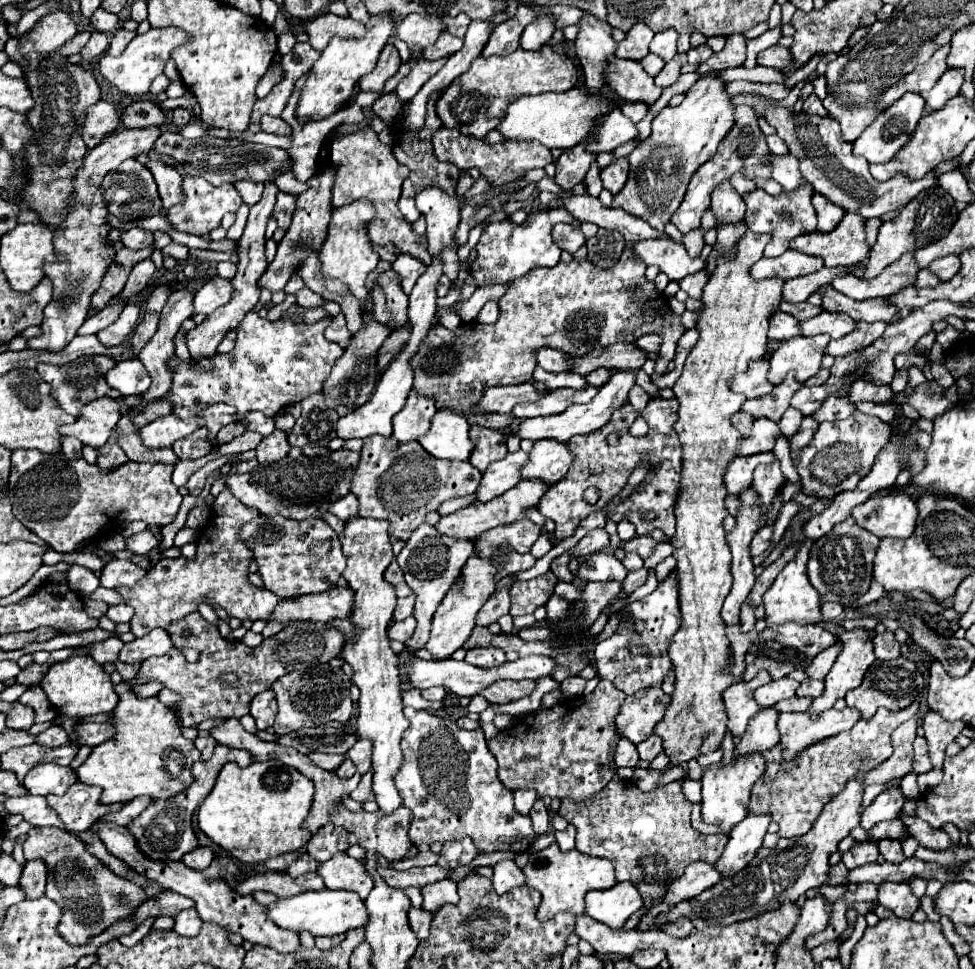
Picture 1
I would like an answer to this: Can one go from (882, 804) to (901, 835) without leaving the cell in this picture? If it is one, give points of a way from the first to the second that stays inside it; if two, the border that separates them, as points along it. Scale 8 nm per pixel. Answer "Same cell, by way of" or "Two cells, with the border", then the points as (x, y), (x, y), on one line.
Two cells, with the border (868, 832), (877, 823), (892, 821), (901, 816)

